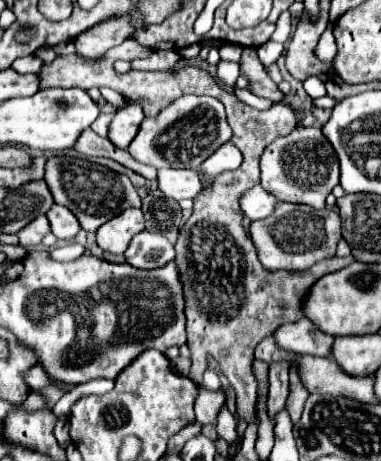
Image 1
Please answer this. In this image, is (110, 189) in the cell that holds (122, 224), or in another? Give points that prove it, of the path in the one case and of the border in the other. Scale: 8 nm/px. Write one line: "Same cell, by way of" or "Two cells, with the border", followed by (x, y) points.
Two cells, with the border (96, 232), (101, 225), (114, 219), (123, 211), (141, 208)

